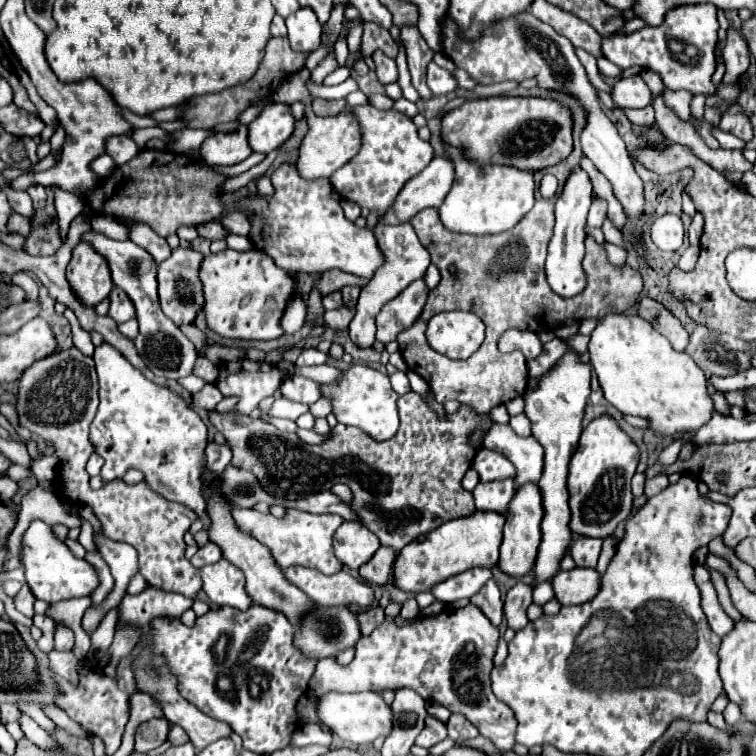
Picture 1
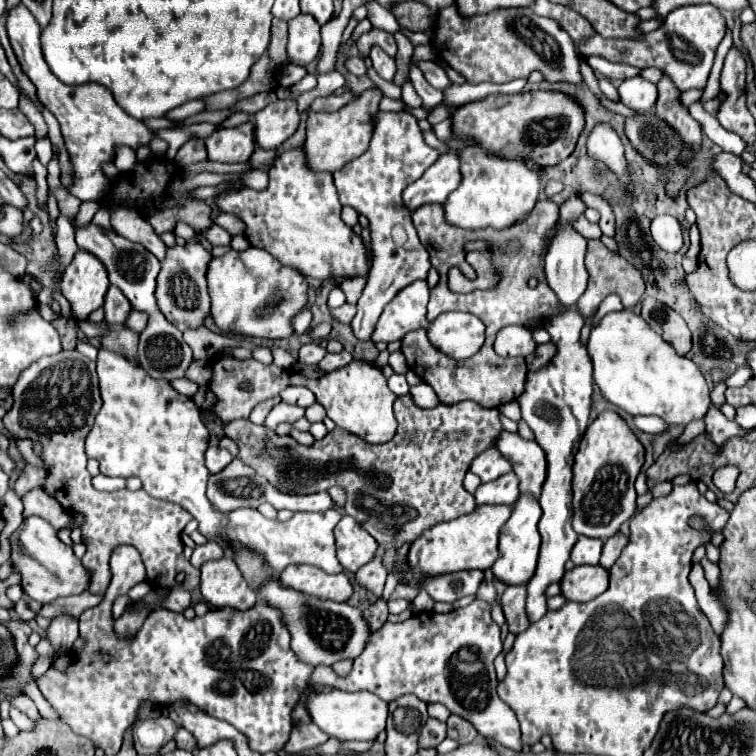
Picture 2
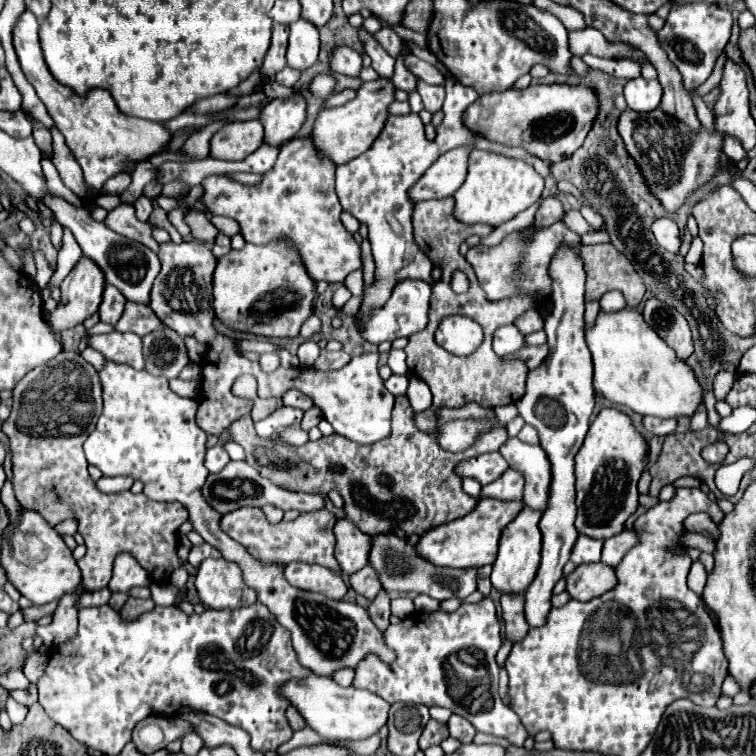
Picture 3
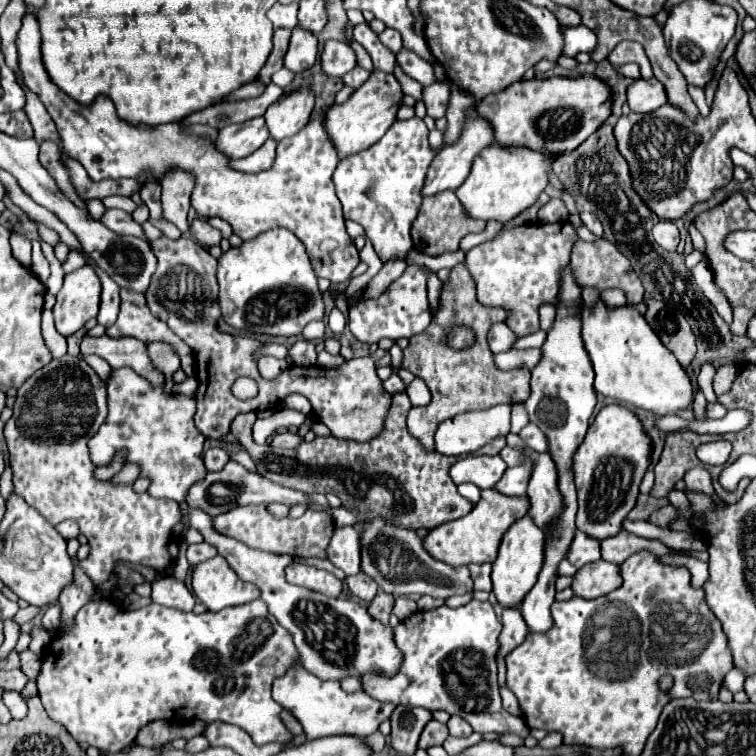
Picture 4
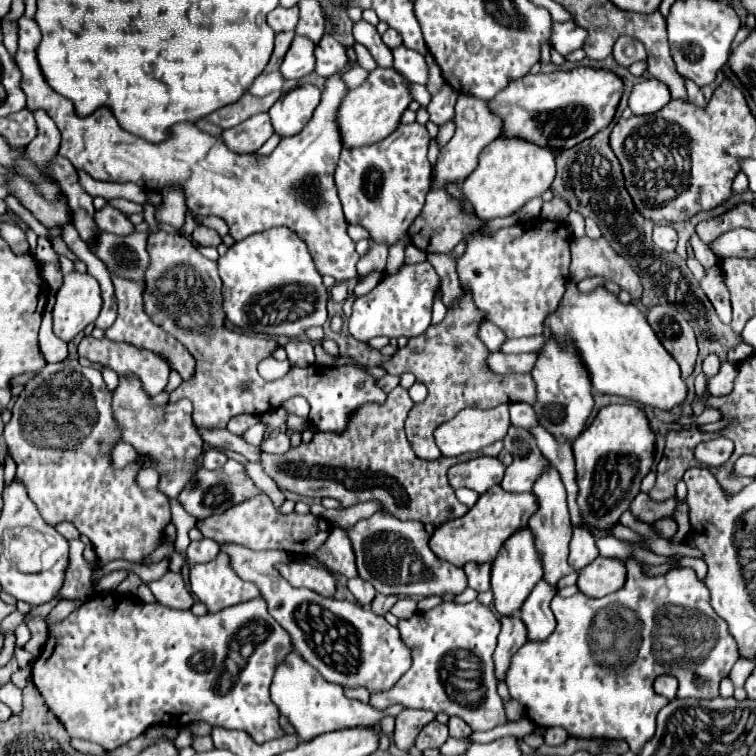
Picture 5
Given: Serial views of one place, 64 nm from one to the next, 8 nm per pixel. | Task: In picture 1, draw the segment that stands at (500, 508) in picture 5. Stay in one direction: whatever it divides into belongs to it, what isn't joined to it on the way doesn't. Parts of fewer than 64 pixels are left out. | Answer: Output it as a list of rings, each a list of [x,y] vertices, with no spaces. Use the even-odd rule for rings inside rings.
[[[476,510],[468,518],[456,518],[440,528],[432,530],[420,540],[406,544],[394,562],[394,586],[402,592],[420,594],[428,592],[442,580],[456,576],[474,566],[492,568],[498,562],[498,548],[502,540],[504,516],[496,512],[480,512]]]

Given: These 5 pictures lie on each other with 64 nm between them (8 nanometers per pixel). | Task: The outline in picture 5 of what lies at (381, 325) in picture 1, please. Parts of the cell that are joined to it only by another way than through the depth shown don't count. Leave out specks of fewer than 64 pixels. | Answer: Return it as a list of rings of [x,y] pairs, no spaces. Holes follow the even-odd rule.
[[[428,262],[402,266],[398,274],[386,276],[372,292],[356,298],[352,306],[352,316],[348,320],[350,334],[360,342],[368,342],[384,334],[400,334],[406,338],[420,336],[430,324],[432,298],[438,286],[440,278]]]

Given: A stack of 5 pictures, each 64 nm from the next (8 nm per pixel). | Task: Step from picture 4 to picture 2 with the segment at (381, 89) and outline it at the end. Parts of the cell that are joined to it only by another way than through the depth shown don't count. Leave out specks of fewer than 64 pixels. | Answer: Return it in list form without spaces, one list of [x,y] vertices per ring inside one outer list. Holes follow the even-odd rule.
[[[374,88],[362,92],[356,102],[350,102],[338,112],[332,114],[310,112],[306,120],[306,142],[304,142],[306,166],[312,168],[312,172],[336,172],[350,160],[358,158],[368,148],[368,140],[372,136],[372,124],[374,124],[372,114],[378,110],[380,98],[382,92]]]

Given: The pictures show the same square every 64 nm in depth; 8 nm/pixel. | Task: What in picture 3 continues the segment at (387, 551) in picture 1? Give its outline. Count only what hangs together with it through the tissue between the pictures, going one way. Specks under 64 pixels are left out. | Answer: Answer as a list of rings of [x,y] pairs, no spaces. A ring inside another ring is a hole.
[[[364,566],[364,568],[358,570],[356,574],[352,574],[352,576],[350,576],[350,586],[352,586],[358,594],[362,594],[362,596],[366,596],[366,598],[370,598],[370,600],[382,590],[380,576],[378,576],[378,572],[376,572],[372,566]]]

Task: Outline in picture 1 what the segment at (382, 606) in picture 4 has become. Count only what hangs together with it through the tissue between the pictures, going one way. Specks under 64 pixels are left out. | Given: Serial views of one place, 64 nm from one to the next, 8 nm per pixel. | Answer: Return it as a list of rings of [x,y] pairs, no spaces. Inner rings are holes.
[[[380,606],[368,608],[358,614],[358,624],[360,624],[360,634],[362,637],[370,635],[370,632],[384,622],[384,610]]]

